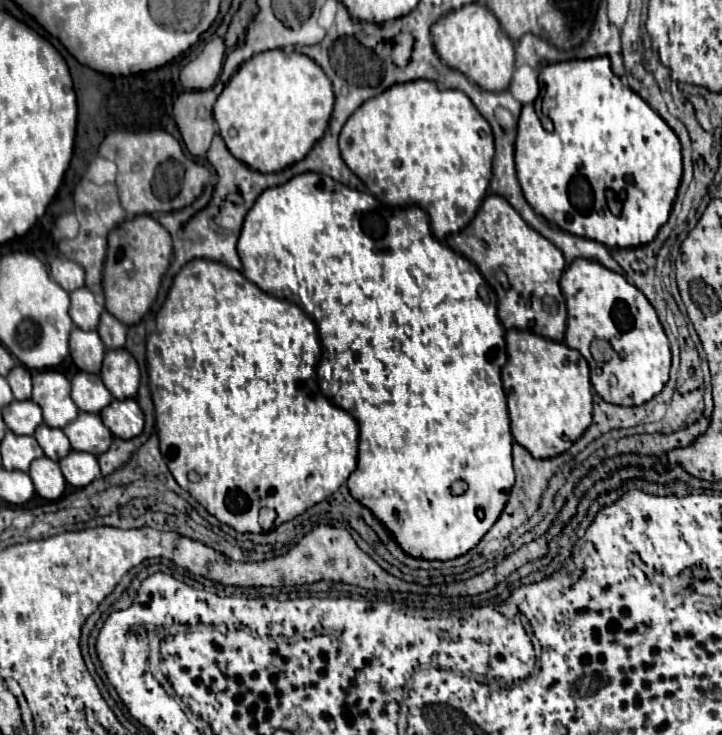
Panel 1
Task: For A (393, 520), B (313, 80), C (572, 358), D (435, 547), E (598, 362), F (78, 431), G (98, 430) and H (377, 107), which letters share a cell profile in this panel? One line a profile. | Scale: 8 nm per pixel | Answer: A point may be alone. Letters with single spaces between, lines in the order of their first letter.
A D
B
C
E
F G
H

